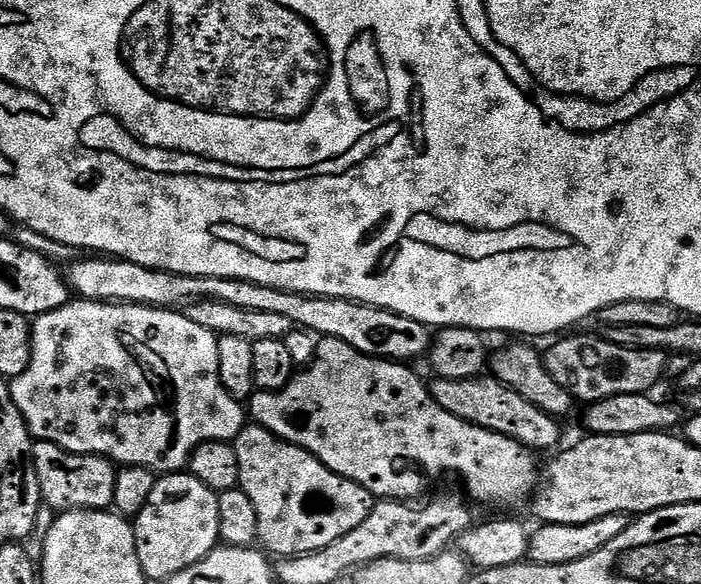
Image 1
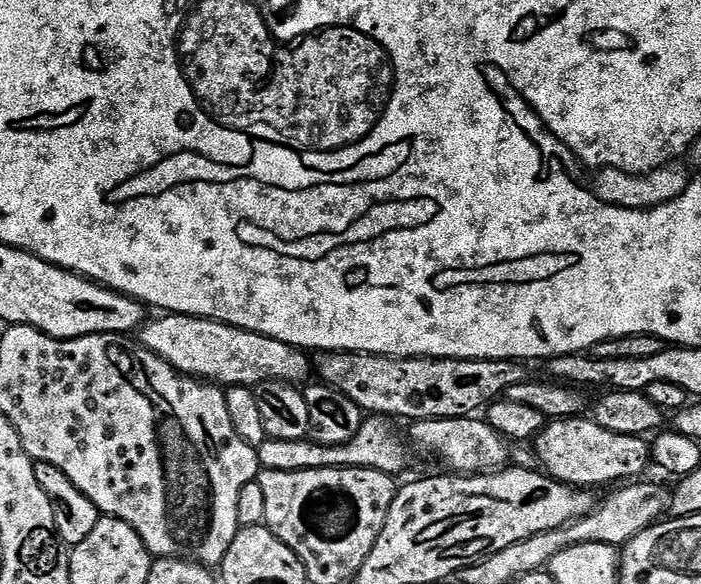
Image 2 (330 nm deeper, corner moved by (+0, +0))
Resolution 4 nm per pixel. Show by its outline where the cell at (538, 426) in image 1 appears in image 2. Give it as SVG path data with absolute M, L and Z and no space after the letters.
M556 418L545 423L534 441L534 447L536 456L540 459L539 467L552 479L561 484L571 484L573 488L600 490L603 484L616 486L621 482L632 482L643 477L640 475L650 468L650 444L645 437L610 434L610 430L602 430L602 426L598 426L591 418Z

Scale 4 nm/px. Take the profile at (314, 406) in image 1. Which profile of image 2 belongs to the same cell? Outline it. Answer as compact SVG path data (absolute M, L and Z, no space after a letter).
M368 418L363 421L361 428L354 434L348 444L336 447L324 447L315 444L312 440L285 440L265 439L264 443L256 448L260 459L261 469L282 470L283 472L297 472L298 470L318 470L319 468L373 468L379 472L397 474L404 468L408 460L409 445L391 428L389 421L384 418Z

